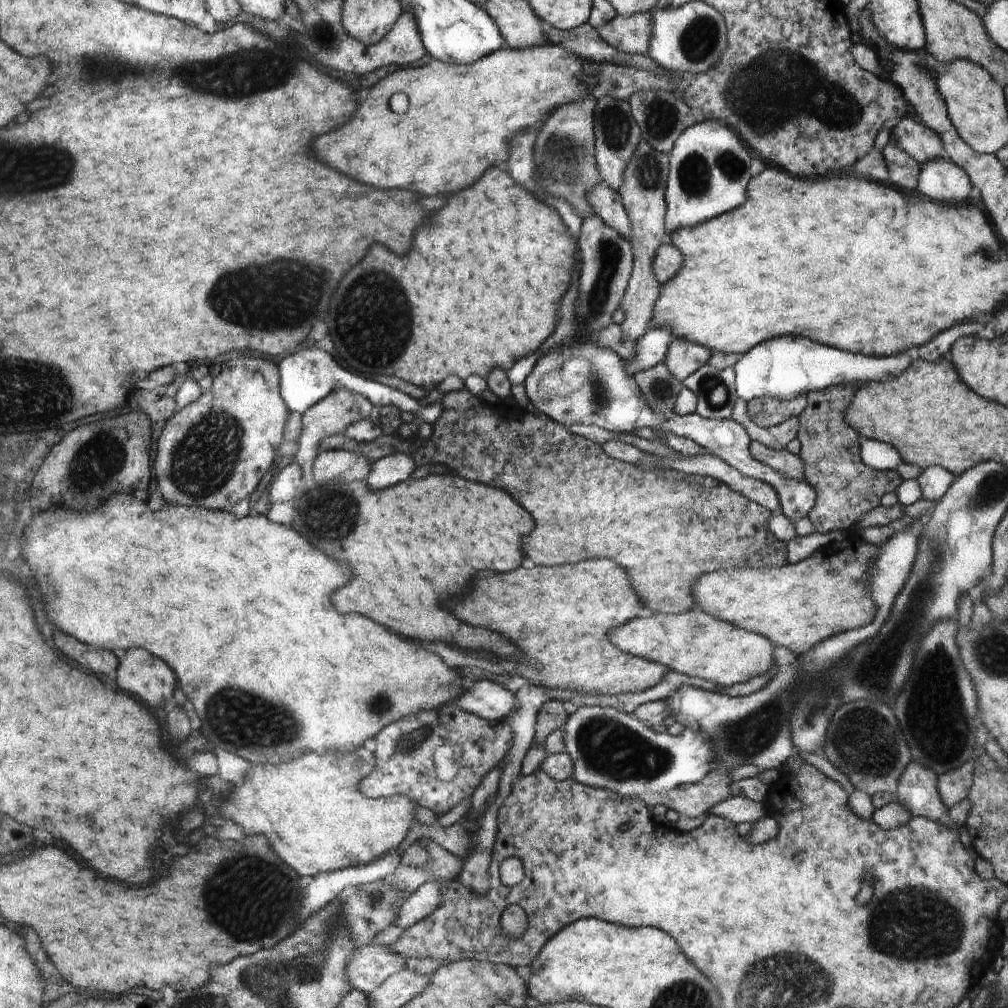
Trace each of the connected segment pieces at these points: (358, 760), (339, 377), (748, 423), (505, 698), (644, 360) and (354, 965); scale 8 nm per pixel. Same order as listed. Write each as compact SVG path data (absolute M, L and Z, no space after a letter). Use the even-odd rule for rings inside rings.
M363 746L350 752L327 753L324 758L310 753L298 762L280 766L253 764L244 784L232 789L224 798L225 803L218 808L218 813L241 826L246 835L265 836L273 845L274 852L278 852L277 856L300 876L315 877L319 872L369 865L386 853L396 851L416 820L415 802L410 797L394 795L375 799L361 792L361 780L373 771L376 764L375 754Z
M308 350L308 352L290 352L278 359L280 370L280 393L290 412L304 414L313 404L327 397L332 391L347 391L365 396L374 406L396 406L401 412L412 412L416 420L435 423L441 413L441 402L430 406L422 406L417 400L401 390L375 381L372 377L357 374L340 362L334 362L332 354L324 350Z
M740 398L734 403L732 420L741 424L752 441L759 442L774 450L786 449L788 442L797 437L799 431L799 416L785 420L773 427L759 427L750 417L746 409L746 401Z
M488 680L476 682L474 688L464 694L464 698L454 703L489 721L508 720L517 709L514 693Z
M651 326L637 340L635 356L626 361L629 374L633 376L636 371L646 371L663 362L673 339L674 334L668 327Z
M364 945L350 955L346 978L367 997L389 976L407 966L406 958L388 945Z

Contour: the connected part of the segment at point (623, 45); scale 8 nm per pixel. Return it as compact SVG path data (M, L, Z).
M650 12L627 17L617 15L612 22L596 30L599 37L616 50L646 55L653 36L653 16Z

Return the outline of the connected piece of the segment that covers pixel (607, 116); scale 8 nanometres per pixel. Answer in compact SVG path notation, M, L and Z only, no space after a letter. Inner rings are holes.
M608 96L597 99L596 122L593 127L596 133L597 168L604 182L618 191L621 184L625 183L625 170L629 160L633 158L634 151L642 140L640 127L632 115L631 104Z

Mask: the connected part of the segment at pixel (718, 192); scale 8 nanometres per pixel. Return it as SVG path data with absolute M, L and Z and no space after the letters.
M707 119L702 123L696 123L686 128L684 132L675 140L672 150L669 152L669 178L668 186L665 190L665 200L668 204L665 224L667 228L666 242L670 244L668 235L678 232L679 229L693 229L698 225L704 224L746 202L746 188L749 180L754 176L752 172L753 160L755 155L746 141L738 136L729 124L719 120Z

